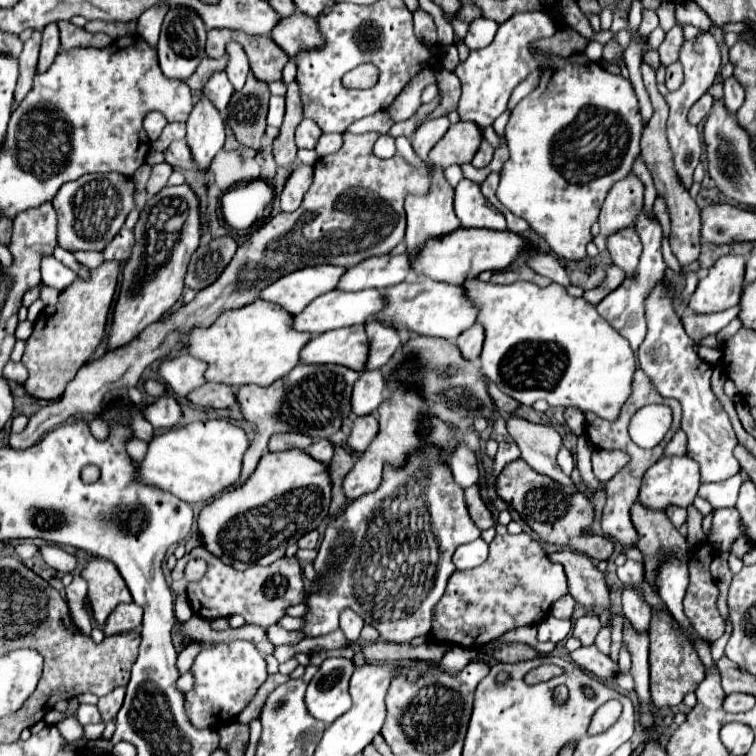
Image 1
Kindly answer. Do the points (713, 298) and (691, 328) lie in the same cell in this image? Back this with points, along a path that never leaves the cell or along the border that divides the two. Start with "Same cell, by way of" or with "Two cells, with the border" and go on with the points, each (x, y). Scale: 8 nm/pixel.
Two cells, with the border (689, 311), (693, 311), (697, 314), (710, 314), (715, 312), (722, 312), (723, 310), (728, 310), (733, 306), (739, 305)

